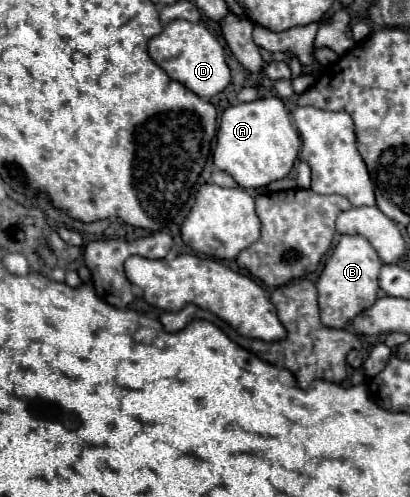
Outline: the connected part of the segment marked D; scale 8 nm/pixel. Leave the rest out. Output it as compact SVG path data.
M188 20L170 22L168 26L164 26L162 34L154 36L148 42L148 52L152 60L158 66L162 66L162 70L166 70L166 74L172 80L184 84L200 98L212 98L230 84L230 68L224 58L224 48L200 22L198 24L192 24Z

